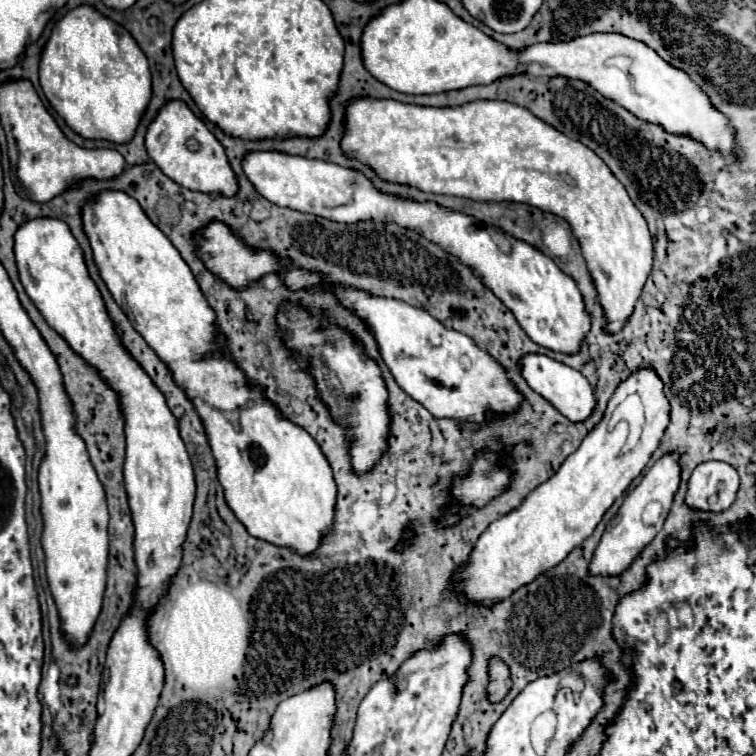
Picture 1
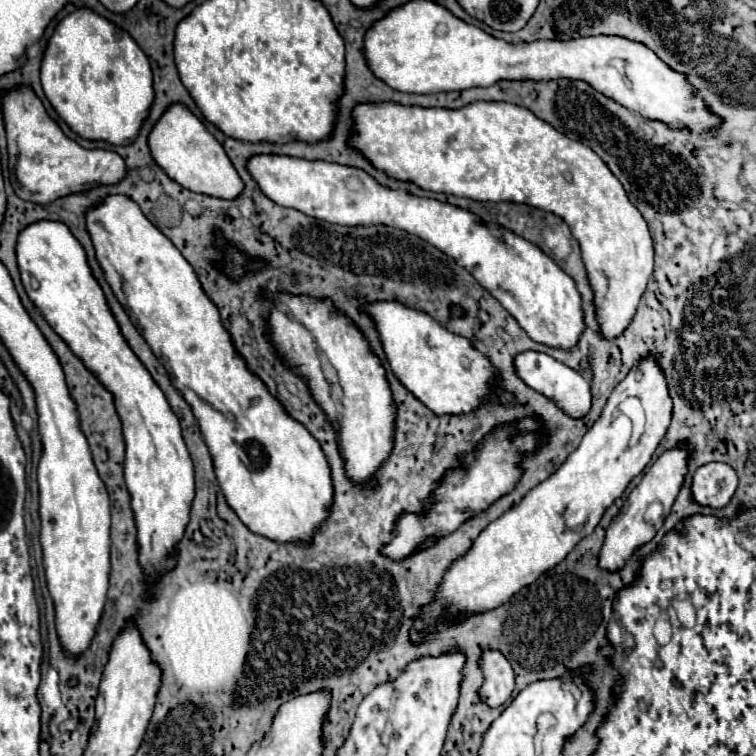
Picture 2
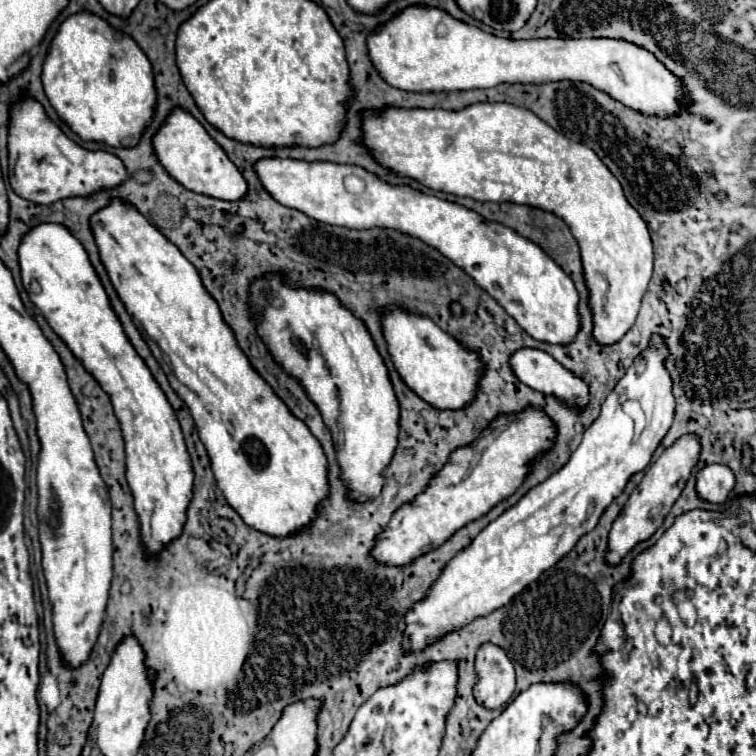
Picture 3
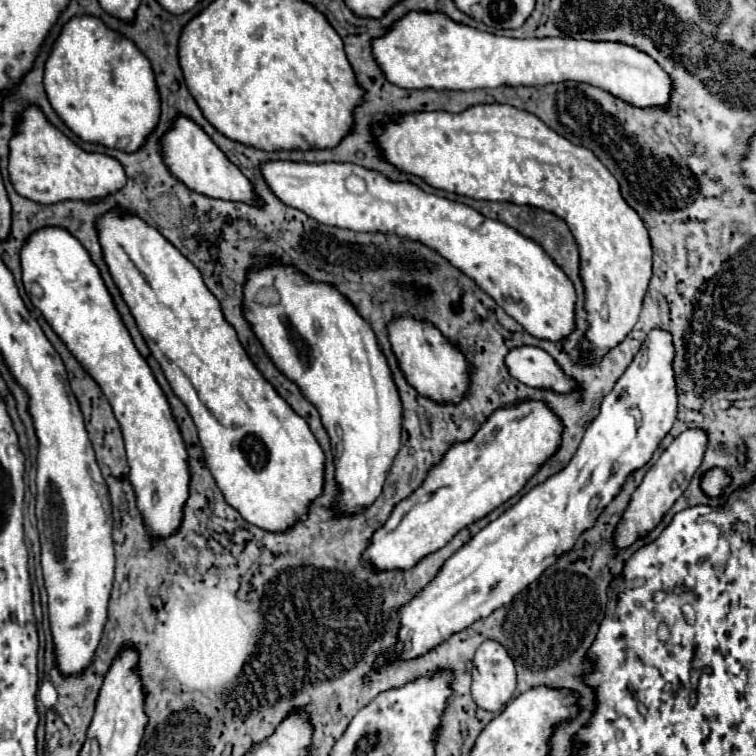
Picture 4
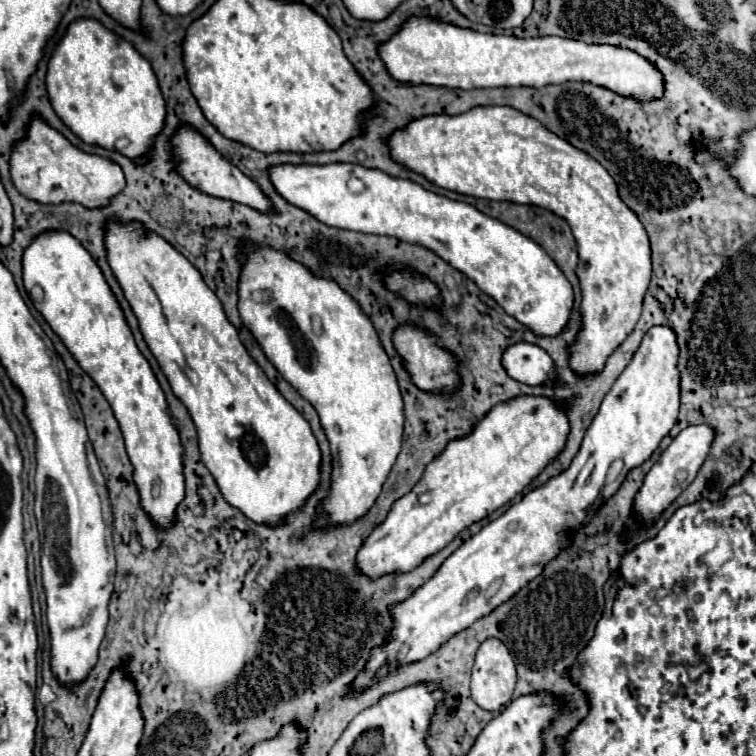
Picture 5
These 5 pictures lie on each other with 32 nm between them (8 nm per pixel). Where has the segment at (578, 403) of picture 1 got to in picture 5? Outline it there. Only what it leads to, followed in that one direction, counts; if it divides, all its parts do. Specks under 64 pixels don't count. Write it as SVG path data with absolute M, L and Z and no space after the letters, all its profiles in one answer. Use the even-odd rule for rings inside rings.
M526 342L506 348L502 356L502 364L508 376L528 386L552 384L558 376L554 360L548 356L548 352L544 352L540 346Z

